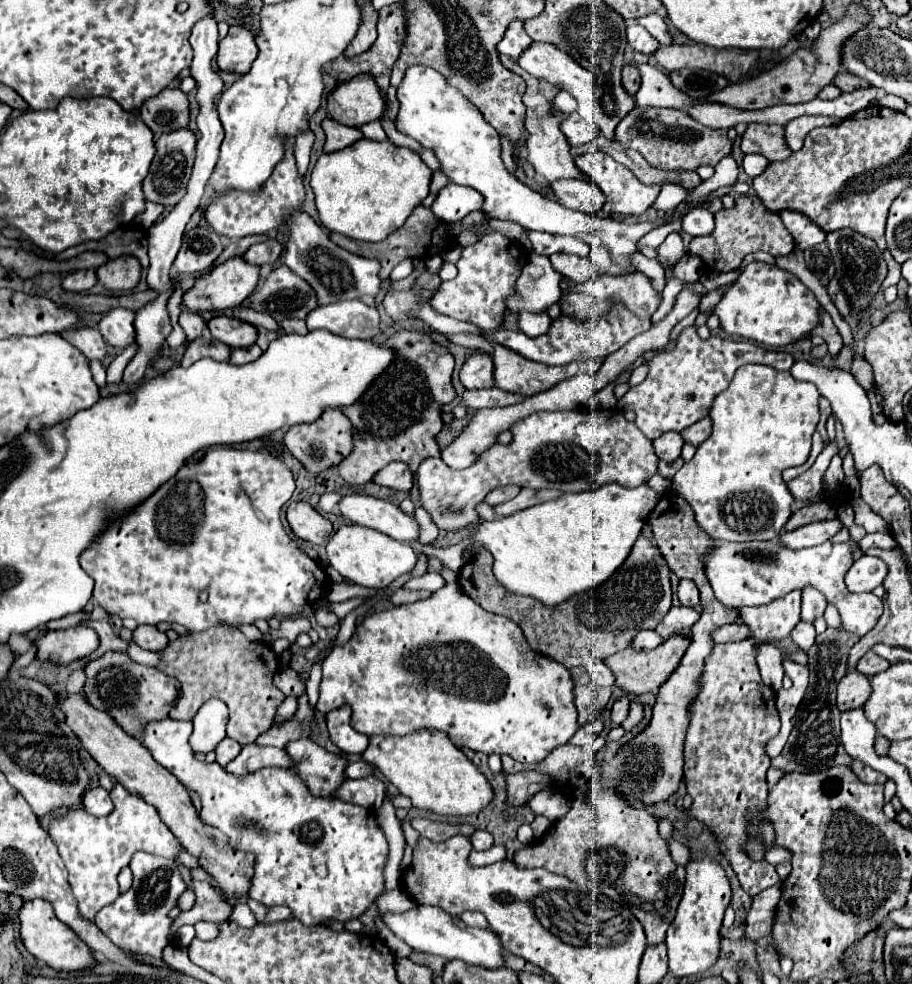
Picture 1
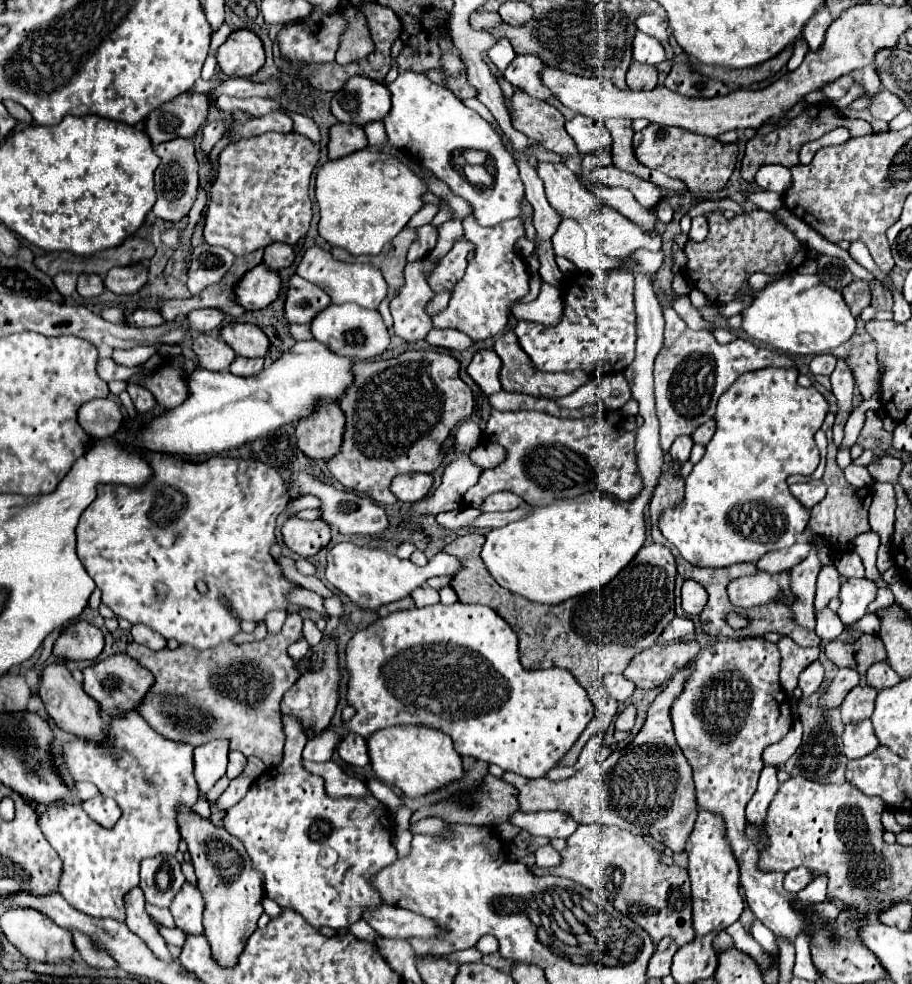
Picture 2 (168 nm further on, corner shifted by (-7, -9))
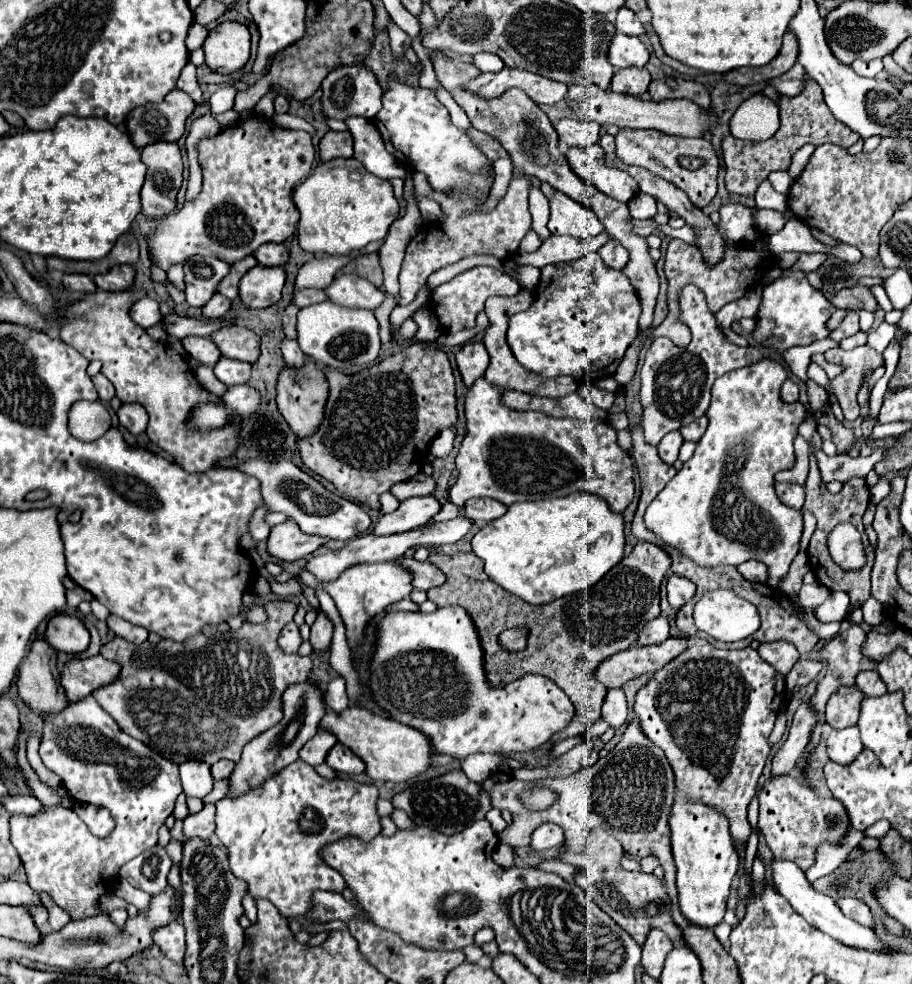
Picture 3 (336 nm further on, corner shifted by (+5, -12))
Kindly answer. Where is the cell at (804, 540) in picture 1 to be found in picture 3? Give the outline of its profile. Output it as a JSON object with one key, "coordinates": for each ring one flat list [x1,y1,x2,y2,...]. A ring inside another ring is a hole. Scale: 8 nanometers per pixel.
{"coordinates":[[747,560,741,566,737,566,737,570,741,572,741,576,745,576,745,580,749,582,765,582,767,580,767,566,763,562,757,560]]}

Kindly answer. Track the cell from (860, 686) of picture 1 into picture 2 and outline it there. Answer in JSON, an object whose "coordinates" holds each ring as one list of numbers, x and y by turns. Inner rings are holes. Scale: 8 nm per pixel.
{"coordinates":[[867,683,853,687,841,703,843,723,859,723,863,719,869,719,873,713,875,697,877,697,877,689,873,689]]}

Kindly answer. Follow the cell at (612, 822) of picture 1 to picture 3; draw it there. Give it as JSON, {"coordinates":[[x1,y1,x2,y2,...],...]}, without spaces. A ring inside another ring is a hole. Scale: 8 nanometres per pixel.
{"coordinates":[[595,828,589,832,587,838,587,858,595,860,593,866,589,868,579,868,579,874,575,876,575,884,585,890,593,898,593,902,607,912,625,932,633,936,633,940,645,940,651,928,663,930,673,942,681,940,681,930,671,918,671,900,665,892,665,886,659,878,653,874,643,874,643,872,627,872,619,866,619,860,625,856,621,842,607,834,601,828]]}

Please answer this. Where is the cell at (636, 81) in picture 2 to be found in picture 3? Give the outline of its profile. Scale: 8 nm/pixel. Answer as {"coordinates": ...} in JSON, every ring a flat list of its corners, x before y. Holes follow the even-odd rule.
{"coordinates":[[621,68,613,74,611,90,629,96,641,96,647,92,651,76,645,68]]}

